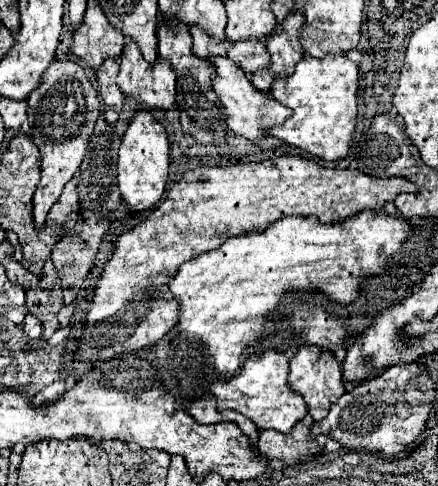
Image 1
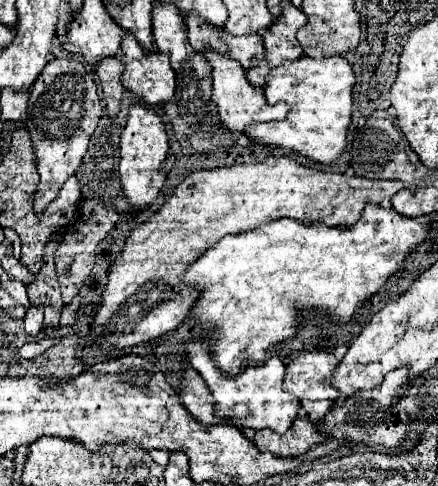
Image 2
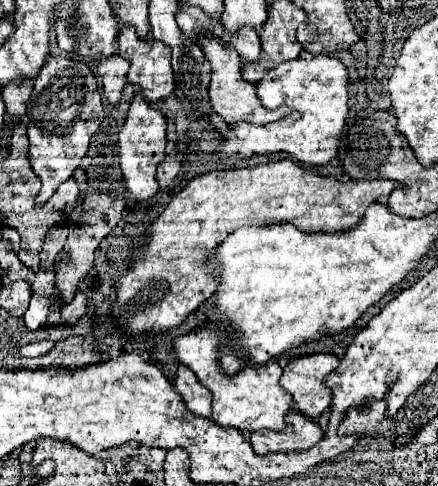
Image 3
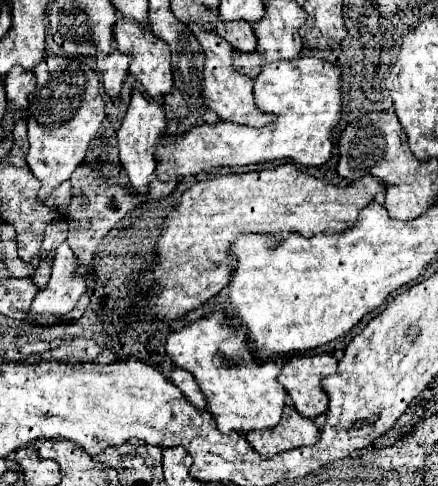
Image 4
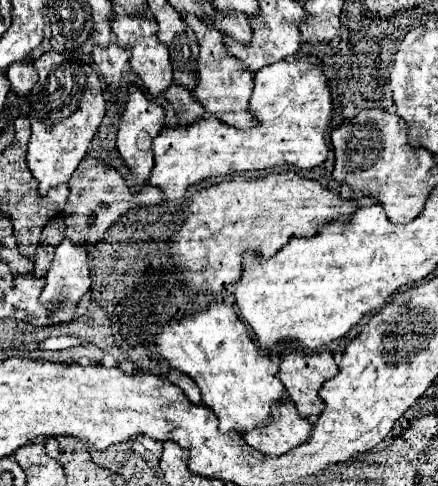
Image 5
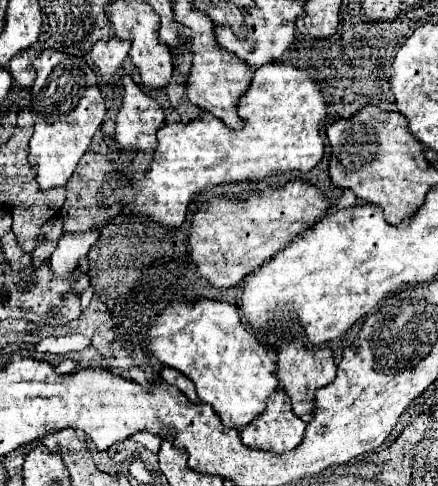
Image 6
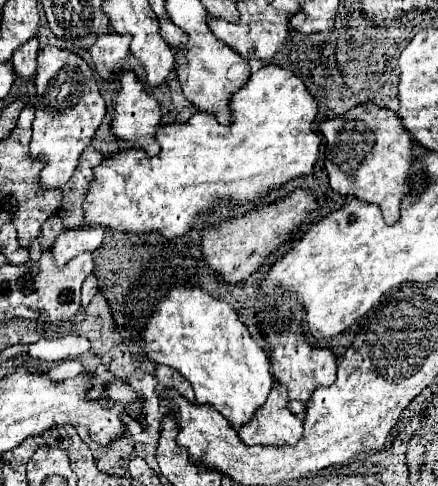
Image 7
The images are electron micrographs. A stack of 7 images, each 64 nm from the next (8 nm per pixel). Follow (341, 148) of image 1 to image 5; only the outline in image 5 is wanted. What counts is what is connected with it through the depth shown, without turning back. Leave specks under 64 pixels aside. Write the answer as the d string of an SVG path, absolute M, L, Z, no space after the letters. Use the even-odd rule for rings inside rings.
M284 58L268 64L254 76L254 92L250 110L260 120L260 126L238 130L214 118L200 120L184 130L162 130L152 144L154 170L148 184L164 190L168 212L176 212L182 204L184 190L204 178L224 176L234 172L264 170L272 166L296 166L310 170L328 158L328 132L334 114L334 100L326 74L316 64Z

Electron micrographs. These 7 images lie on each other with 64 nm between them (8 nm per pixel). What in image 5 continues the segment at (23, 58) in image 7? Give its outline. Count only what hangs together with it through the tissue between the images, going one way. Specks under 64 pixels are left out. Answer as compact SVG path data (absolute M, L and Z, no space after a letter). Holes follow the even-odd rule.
M16 62L12 64L12 68L8 68L6 78L10 80L10 88L16 96L28 96L28 92L32 90L32 86L36 84L38 76L36 70L32 66L32 62Z

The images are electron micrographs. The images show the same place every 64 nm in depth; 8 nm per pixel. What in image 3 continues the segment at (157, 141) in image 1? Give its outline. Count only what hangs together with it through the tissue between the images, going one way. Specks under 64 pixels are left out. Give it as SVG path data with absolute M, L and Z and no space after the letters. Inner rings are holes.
M134 96L124 128L120 130L120 168L126 182L126 188L130 192L130 198L134 202L148 200L156 196L160 190L156 180L156 168L164 160L166 150L166 120L160 110L150 108L150 104L142 96Z

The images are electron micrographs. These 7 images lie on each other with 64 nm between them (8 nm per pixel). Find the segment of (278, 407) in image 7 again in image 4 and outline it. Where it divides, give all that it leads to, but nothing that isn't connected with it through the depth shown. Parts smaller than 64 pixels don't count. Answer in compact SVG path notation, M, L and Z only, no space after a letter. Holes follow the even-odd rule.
M288 404L284 408L282 422L276 428L252 430L246 434L246 440L260 456L270 458L284 450L312 446L318 442L318 436L320 436L320 428L314 424L314 420L300 416L296 408Z

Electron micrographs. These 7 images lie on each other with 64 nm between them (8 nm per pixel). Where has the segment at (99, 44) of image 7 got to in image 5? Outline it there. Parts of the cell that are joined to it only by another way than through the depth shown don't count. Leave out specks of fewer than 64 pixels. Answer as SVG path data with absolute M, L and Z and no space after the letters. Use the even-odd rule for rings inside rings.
M110 44L106 48L96 46L92 56L94 56L96 66L102 68L102 76L106 78L108 88L118 88L122 72L124 72L124 68L128 64L128 58L130 58L128 48L120 48L116 44Z

